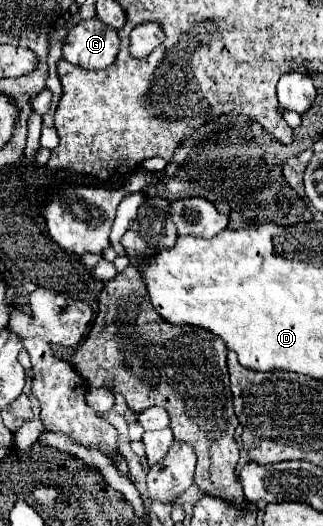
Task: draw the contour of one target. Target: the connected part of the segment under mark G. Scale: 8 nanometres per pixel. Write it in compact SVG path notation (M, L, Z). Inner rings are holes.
M91 18L67 32L63 40L63 58L87 70L103 70L115 62L119 44L117 30L109 28L99 18Z

